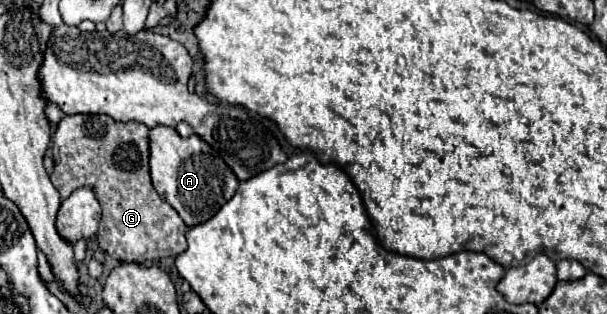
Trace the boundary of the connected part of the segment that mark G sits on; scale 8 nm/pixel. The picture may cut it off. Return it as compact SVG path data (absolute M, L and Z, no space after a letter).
M66 115L52 137L54 173L50 175L60 197L80 187L92 187L102 214L96 241L118 261L158 261L176 257L186 249L186 225L180 215L160 199L150 181L150 129L138 121L120 123L110 115Z

